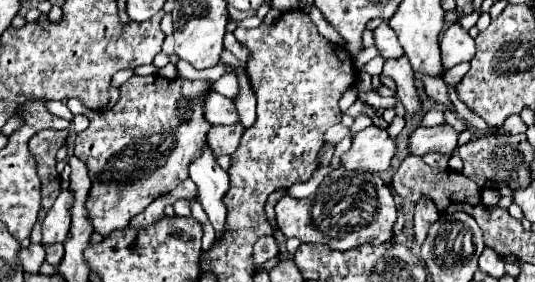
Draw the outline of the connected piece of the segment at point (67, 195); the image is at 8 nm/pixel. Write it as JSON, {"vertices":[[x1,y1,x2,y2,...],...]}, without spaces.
{"vertices":[[62,190,42,222,42,236,44,236,42,244,54,244,66,240,66,234,70,230,70,206,72,206,72,190]]}

